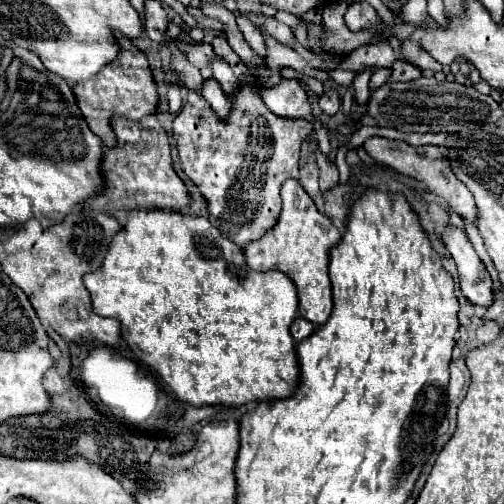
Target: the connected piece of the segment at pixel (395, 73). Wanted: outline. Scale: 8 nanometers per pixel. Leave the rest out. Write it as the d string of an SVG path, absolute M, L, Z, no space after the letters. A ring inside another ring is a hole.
M394 61L392 67L394 67L392 69L392 75L390 75L390 79L386 83L394 83L394 81L414 81L414 79L420 77L420 69L414 67L414 65L410 65L410 63L406 63L406 61Z

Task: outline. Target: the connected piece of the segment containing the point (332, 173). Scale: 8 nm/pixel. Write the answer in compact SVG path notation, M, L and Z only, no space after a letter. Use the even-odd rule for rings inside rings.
M316 151L316 159L318 159L318 165L320 165L320 191L326 193L326 191L330 191L338 185L338 169L320 151Z

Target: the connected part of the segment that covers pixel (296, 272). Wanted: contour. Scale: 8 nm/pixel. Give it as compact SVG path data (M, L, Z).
M286 179L282 189L282 211L278 223L258 241L250 241L244 247L244 257L250 269L270 271L278 269L286 273L298 291L298 313L314 325L324 325L332 313L332 287L328 279L330 249L342 239L336 225L322 213L318 213L314 201L304 191L300 181Z

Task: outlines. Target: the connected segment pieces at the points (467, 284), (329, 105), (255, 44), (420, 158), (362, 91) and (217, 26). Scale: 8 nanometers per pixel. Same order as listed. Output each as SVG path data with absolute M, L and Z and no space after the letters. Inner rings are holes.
M446 225L440 241L450 251L452 259L456 261L458 275L460 275L460 289L468 297L470 303L486 307L492 301L492 279L476 255L470 239L466 233L454 225Z
M334 91L324 93L324 95L320 97L318 105L320 105L322 113L326 113L326 115L336 115L336 113L338 113L338 109L340 109L340 99L338 99L338 93L334 93Z
M238 15L236 17L236 22L252 50L260 56L265 56L267 54L267 49L264 45L262 34L243 15Z
M370 137L364 141L362 145L366 149L366 153L376 161L382 163L386 167L396 169L402 175L414 177L418 181L422 181L428 189L436 191L440 197L444 197L448 201L448 205L462 215L464 219L468 219L470 223L476 225L474 219L474 197L470 197L470 191L466 189L466 185L462 185L462 181L458 181L454 177L454 173L450 173L450 165L446 165L446 157L442 157L442 153L446 153L446 149L442 147L434 147L434 145L424 145L424 147L412 147L406 141L400 139L384 139L384 137Z
M366 69L366 71L362 71L362 73L356 77L356 81L354 81L354 99L356 99L358 105L364 105L364 103L368 101L368 97L370 97L370 91L368 91L370 75L372 75L372 71Z
M189 5L186 7L186 11L195 18L201 27L224 32L222 24L215 18L206 16L200 8Z

